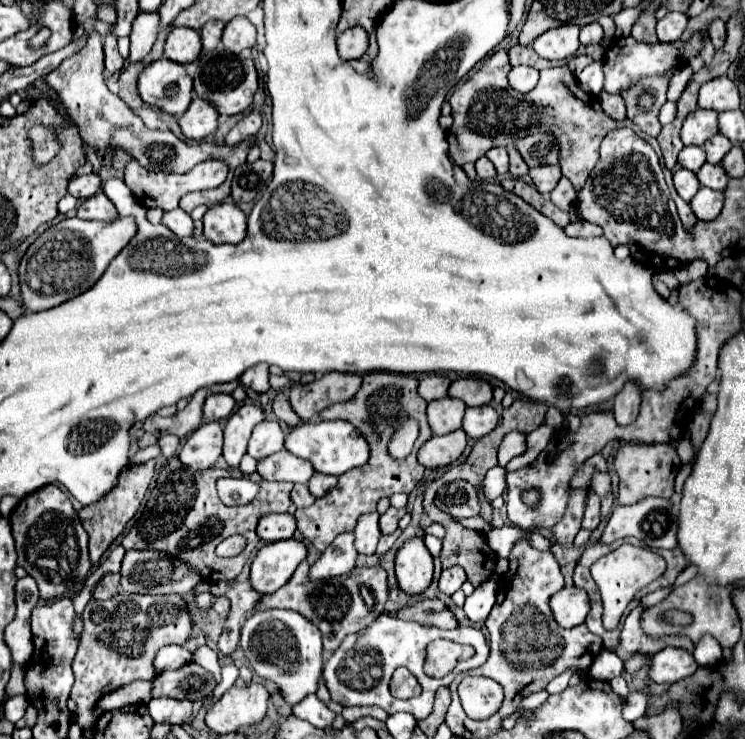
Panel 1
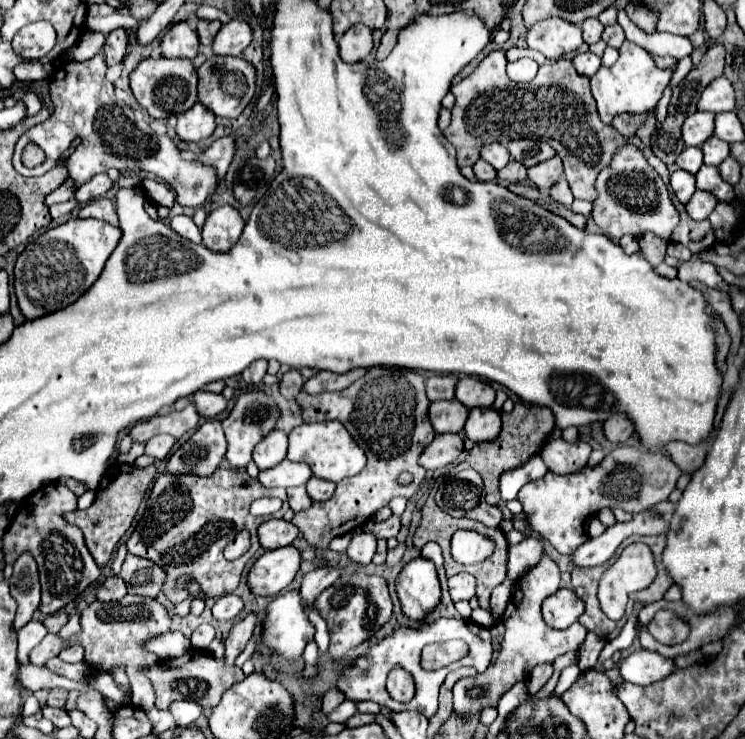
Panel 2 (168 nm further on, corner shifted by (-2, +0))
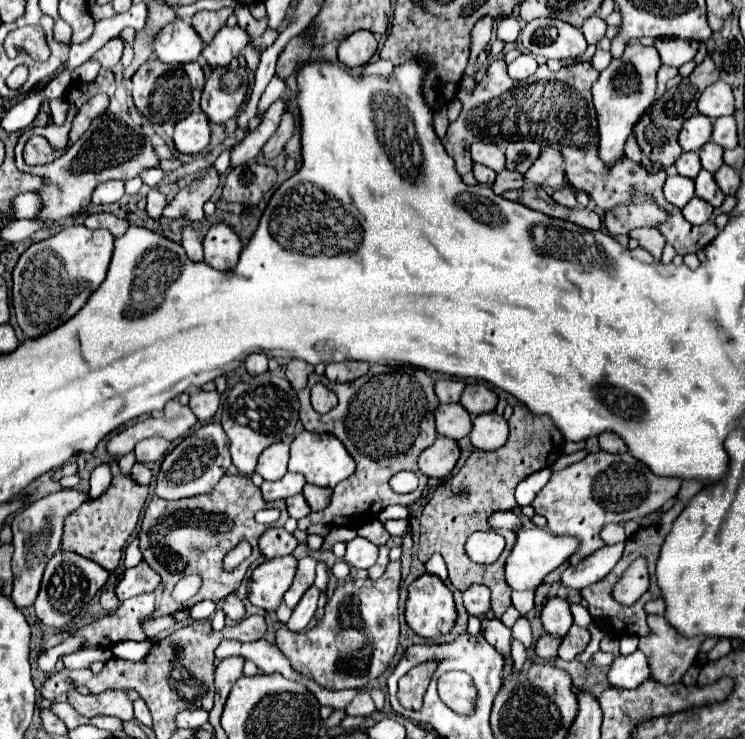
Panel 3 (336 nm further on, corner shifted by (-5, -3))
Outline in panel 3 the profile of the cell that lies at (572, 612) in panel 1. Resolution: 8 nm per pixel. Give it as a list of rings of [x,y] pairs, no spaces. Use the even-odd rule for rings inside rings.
[[[549,598],[541,610],[541,624],[547,634],[563,638],[573,624],[569,602],[563,598]]]

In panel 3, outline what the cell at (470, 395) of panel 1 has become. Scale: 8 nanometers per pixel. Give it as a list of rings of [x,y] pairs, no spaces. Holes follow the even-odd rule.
[[[467,384],[461,394],[461,404],[473,416],[493,412],[497,406],[497,394],[487,384]]]

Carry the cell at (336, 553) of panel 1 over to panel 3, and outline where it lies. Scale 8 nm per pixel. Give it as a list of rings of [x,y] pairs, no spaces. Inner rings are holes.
[[[311,586],[303,594],[299,604],[293,608],[293,614],[291,614],[289,622],[285,624],[291,632],[303,632],[309,626],[315,610],[317,610],[317,598],[319,598],[319,588],[315,588],[315,586]]]

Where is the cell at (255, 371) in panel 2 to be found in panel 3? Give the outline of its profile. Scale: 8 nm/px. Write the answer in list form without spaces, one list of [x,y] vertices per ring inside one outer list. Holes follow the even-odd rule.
[[[251,354],[251,356],[247,356],[245,364],[247,364],[247,372],[251,376],[267,372],[267,356],[265,354]]]

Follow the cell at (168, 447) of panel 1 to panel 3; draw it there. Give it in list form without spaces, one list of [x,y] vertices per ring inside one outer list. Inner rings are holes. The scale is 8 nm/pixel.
[[[145,438],[141,440],[135,448],[133,448],[133,454],[137,458],[137,462],[141,464],[149,464],[149,462],[157,462],[165,456],[165,452],[169,450],[169,442],[163,440],[163,438]]]

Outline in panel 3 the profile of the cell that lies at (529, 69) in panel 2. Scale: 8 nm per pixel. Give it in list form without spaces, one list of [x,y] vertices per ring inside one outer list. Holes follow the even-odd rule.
[[[521,54],[517,60],[513,60],[511,64],[507,64],[507,74],[513,80],[525,80],[529,78],[533,72],[537,70],[537,62],[533,56],[525,56]]]

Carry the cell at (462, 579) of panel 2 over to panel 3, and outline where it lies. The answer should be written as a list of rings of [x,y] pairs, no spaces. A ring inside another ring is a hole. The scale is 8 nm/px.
[[[473,584],[465,594],[463,594],[463,600],[465,600],[465,608],[471,616],[477,616],[477,618],[483,618],[489,610],[491,610],[491,600],[489,600],[489,588],[485,584]]]

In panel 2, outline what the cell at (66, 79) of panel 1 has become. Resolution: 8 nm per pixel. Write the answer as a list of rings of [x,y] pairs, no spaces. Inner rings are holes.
[[[98,53],[96,57],[88,59],[88,61],[66,61],[52,77],[50,77],[50,97],[52,97],[52,103],[54,103],[54,113],[50,115],[50,119],[46,119],[44,123],[37,124],[36,127],[32,127],[28,133],[24,133],[20,137],[20,141],[16,143],[16,151],[14,151],[14,169],[20,173],[20,175],[42,175],[46,173],[48,169],[52,169],[58,159],[60,159],[60,153],[64,153],[72,139],[74,137],[82,137],[82,143],[76,147],[76,151],[66,159],[66,167],[70,171],[70,177],[74,179],[76,187],[82,185],[84,181],[88,181],[90,177],[94,177],[96,173],[102,173],[110,167],[116,167],[118,171],[150,171],[154,175],[158,175],[160,179],[168,181],[174,189],[176,189],[176,195],[178,195],[178,203],[182,207],[200,207],[208,197],[212,197],[220,185],[220,179],[216,175],[216,169],[212,165],[204,165],[200,163],[198,159],[184,159],[182,157],[182,151],[176,147],[176,143],[164,133],[164,135],[158,135],[148,123],[144,121],[136,121],[132,109],[128,105],[124,105],[122,101],[116,99],[114,95],[114,87],[112,83],[106,79],[106,63],[104,63],[104,53]],[[28,143],[34,143],[38,145],[44,153],[46,153],[46,159],[44,163],[40,163],[38,167],[26,167],[22,163],[22,151]]]

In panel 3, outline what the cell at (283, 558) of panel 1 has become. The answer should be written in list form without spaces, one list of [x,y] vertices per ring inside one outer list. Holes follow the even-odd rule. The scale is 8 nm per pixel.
[[[273,558],[265,560],[253,570],[249,582],[249,602],[263,608],[265,612],[277,610],[283,600],[283,594],[291,586],[295,576],[295,558]]]

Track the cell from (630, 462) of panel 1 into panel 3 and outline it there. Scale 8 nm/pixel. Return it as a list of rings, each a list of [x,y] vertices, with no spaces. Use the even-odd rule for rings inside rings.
[[[595,452],[587,454],[581,462],[571,464],[565,470],[553,472],[547,486],[539,492],[531,504],[537,514],[547,518],[547,528],[553,534],[573,534],[579,536],[581,548],[571,556],[571,564],[579,564],[593,552],[605,546],[599,532],[605,524],[619,524],[621,520],[643,518],[665,502],[673,500],[679,492],[679,480],[655,478],[655,474],[631,454],[607,454]]]

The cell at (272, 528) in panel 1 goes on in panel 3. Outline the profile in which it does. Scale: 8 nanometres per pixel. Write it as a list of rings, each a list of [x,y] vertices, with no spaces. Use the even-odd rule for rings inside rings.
[[[269,528],[259,538],[259,550],[267,560],[279,558],[279,556],[289,556],[289,554],[293,554],[295,546],[297,546],[295,536],[289,534],[285,528]]]

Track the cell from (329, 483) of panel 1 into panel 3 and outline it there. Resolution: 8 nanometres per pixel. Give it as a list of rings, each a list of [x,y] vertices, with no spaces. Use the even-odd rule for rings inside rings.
[[[305,484],[305,488],[303,488],[303,496],[313,512],[327,508],[327,504],[331,500],[331,492],[333,490],[329,490],[329,488],[319,488],[319,486],[311,486],[311,484]]]

